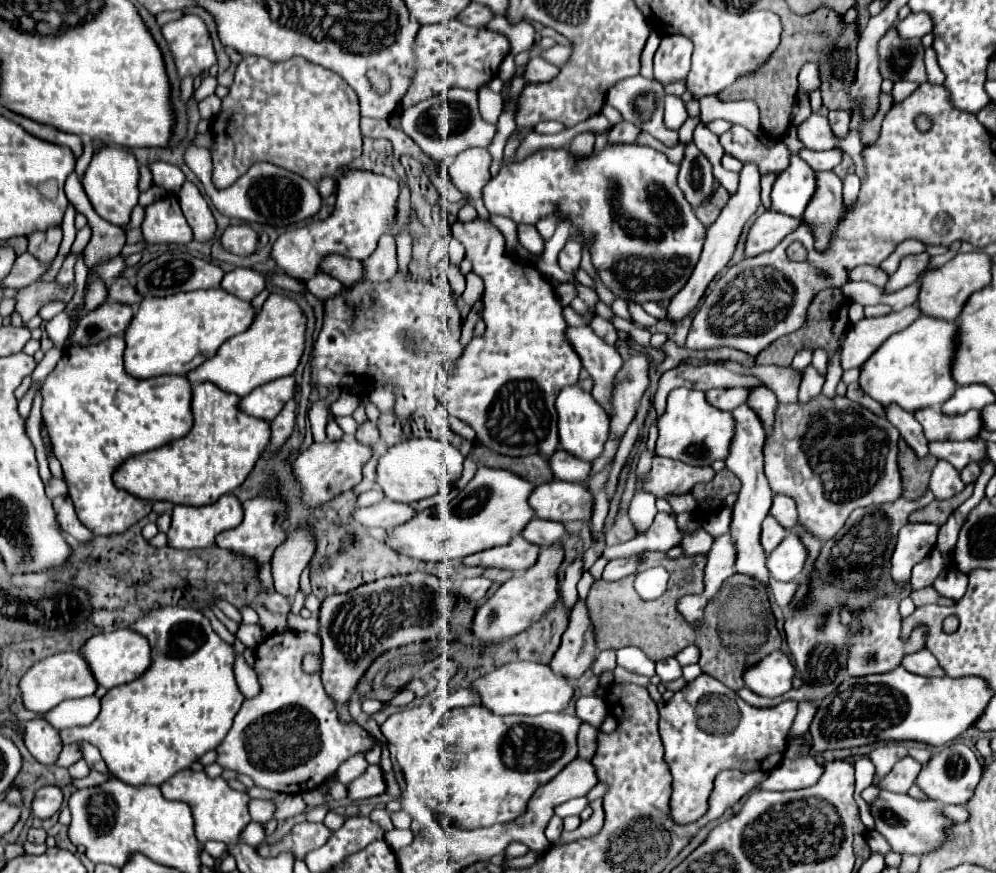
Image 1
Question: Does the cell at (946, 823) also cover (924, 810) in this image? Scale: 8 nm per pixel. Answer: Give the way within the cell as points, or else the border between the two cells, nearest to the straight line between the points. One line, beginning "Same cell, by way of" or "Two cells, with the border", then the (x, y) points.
Same cell, by way of (933, 823)

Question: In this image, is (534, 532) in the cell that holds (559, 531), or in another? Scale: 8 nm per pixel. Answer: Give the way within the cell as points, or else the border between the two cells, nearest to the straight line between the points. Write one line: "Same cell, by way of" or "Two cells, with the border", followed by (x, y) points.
Same cell, by way of (545, 529)

